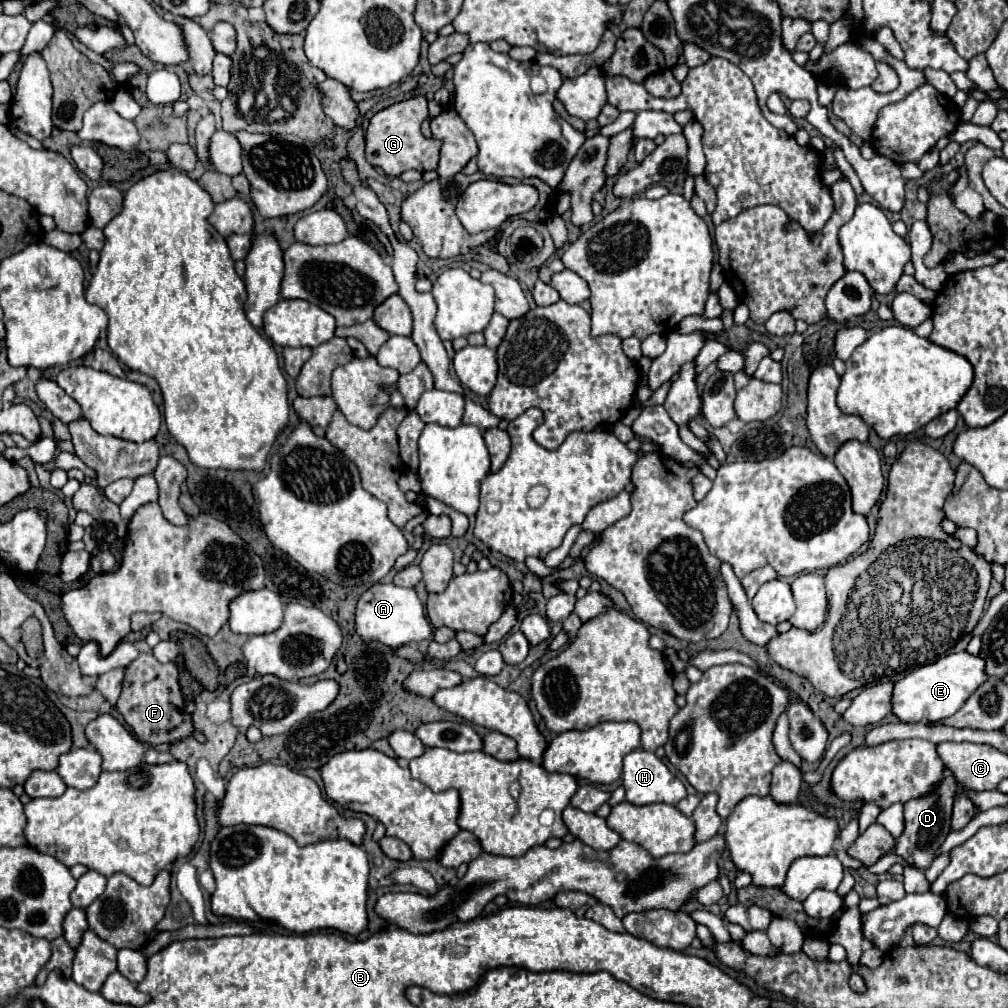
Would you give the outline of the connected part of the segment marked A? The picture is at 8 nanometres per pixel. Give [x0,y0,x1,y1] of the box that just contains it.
[356,583,432,649]

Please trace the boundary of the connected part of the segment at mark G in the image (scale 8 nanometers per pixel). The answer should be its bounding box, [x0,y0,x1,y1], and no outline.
[366,97,440,177]

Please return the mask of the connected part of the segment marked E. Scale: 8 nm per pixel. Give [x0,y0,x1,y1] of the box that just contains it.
[892,651,986,723]

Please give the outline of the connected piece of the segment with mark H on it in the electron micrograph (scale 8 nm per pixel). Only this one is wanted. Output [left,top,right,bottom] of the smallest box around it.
[622,749,686,805]

